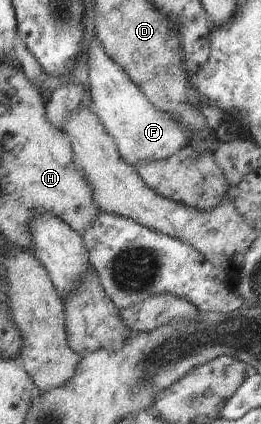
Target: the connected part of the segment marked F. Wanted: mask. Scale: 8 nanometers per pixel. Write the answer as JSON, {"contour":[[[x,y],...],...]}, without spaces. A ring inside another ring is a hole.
{"contour":[[[96,38],[87,43],[84,60],[89,82],[88,94],[91,98],[90,110],[97,115],[101,125],[113,138],[124,162],[134,167],[140,161],[162,160],[187,146],[189,134],[193,131],[188,131],[165,112],[156,110],[125,71],[105,53],[104,47]]]}

